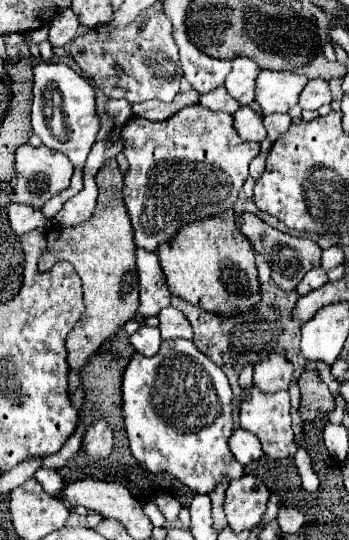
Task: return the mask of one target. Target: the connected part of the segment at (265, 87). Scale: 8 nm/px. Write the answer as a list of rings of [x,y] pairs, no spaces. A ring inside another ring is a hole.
[[[260,70],[254,86],[254,102],[260,104],[262,114],[288,112],[298,102],[298,94],[308,82],[298,74],[280,74],[272,70]]]

